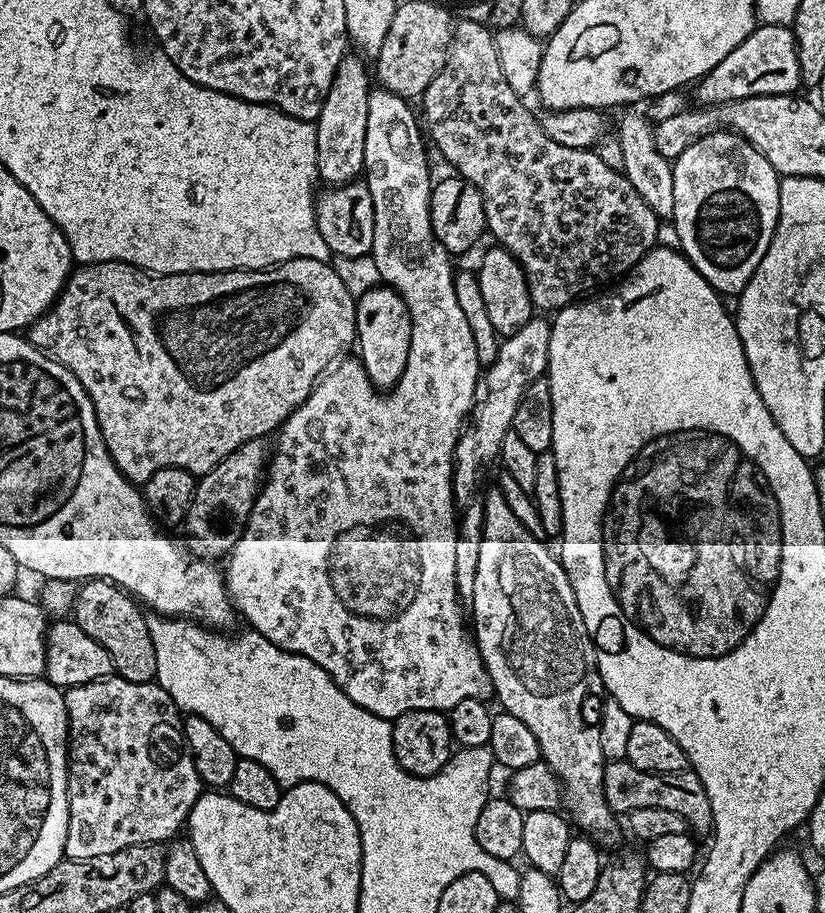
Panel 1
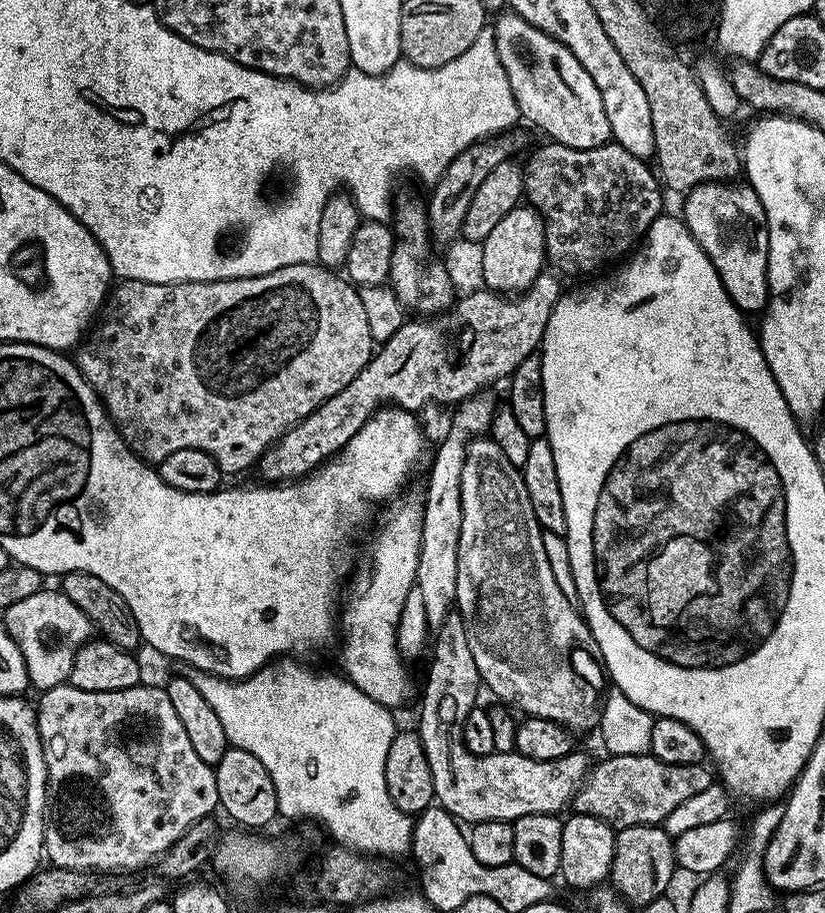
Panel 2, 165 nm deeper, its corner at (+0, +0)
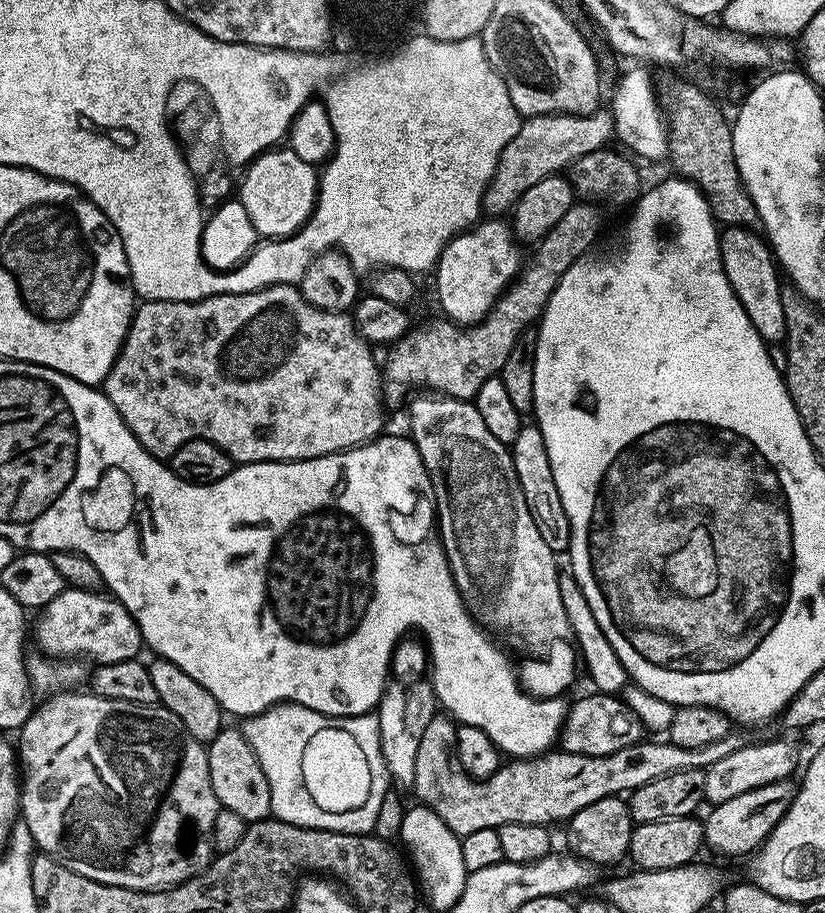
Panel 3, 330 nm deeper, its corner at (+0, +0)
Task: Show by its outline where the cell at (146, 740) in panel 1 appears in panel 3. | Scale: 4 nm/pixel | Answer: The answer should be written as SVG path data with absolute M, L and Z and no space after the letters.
M69 690L58 692L47 697L44 705L37 707L29 716L24 727L19 729L18 764L22 769L20 786L20 811L22 823L30 830L37 849L45 856L53 858L72 872L82 874L94 882L110 886L122 886L139 892L157 892L159 888L174 888L203 872L214 859L212 831L221 806L216 801L214 786L210 786L210 766L208 749L199 744L182 726L180 719L169 708L155 704L139 704L114 698L102 698L91 690Z

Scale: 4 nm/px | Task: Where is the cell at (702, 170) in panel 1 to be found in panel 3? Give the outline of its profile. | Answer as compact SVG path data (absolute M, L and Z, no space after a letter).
M725 227L720 232L720 261L738 302L742 302L742 310L746 310L750 322L754 322L754 330L758 330L766 342L780 342L786 330L780 293L782 276L771 247L761 235L756 234L751 228Z

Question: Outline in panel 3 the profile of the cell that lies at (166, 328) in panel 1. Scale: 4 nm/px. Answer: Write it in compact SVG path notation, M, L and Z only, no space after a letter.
M271 284L268 288L259 288L253 292L247 292L246 294L218 294L217 296L207 296L201 300L187 300L186 302L146 300L137 307L136 313L132 316L132 325L124 339L122 350L118 354L118 358L114 362L110 374L104 379L102 391L105 398L114 406L114 410L118 410L122 422L126 422L126 426L134 434L134 438L138 438L138 442L142 442L144 449L147 450L151 456L157 458L171 458L179 448L191 440L209 440L210 442L214 442L237 465L257 464L258 462L270 462L271 460L283 462L285 460L322 458L323 456L329 456L335 452L345 452L348 448L359 448L362 444L369 444L369 442L375 440L377 436L385 431L384 404L386 405L386 396L382 391L382 368L381 365L376 364L372 357L373 349L373 345L369 344L368 341L360 335L351 315L342 312L327 312L321 308L315 308L313 304L306 302L306 298L300 293L299 287L294 284Z

